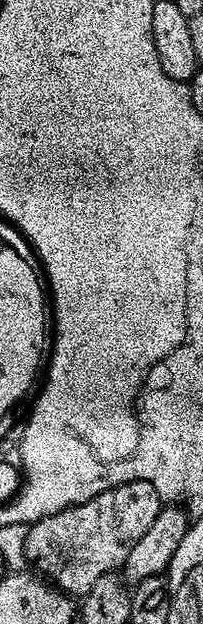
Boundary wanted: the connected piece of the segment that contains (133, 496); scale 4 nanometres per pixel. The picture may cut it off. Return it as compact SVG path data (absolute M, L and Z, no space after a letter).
M125 482L108 492L100 492L100 496L92 496L92 500L84 504L69 506L38 522L30 522L22 550L39 575L45 576L59 590L81 596L100 580L100 576L125 567L128 552L132 552L140 536L148 532L163 505L162 497L152 484Z

